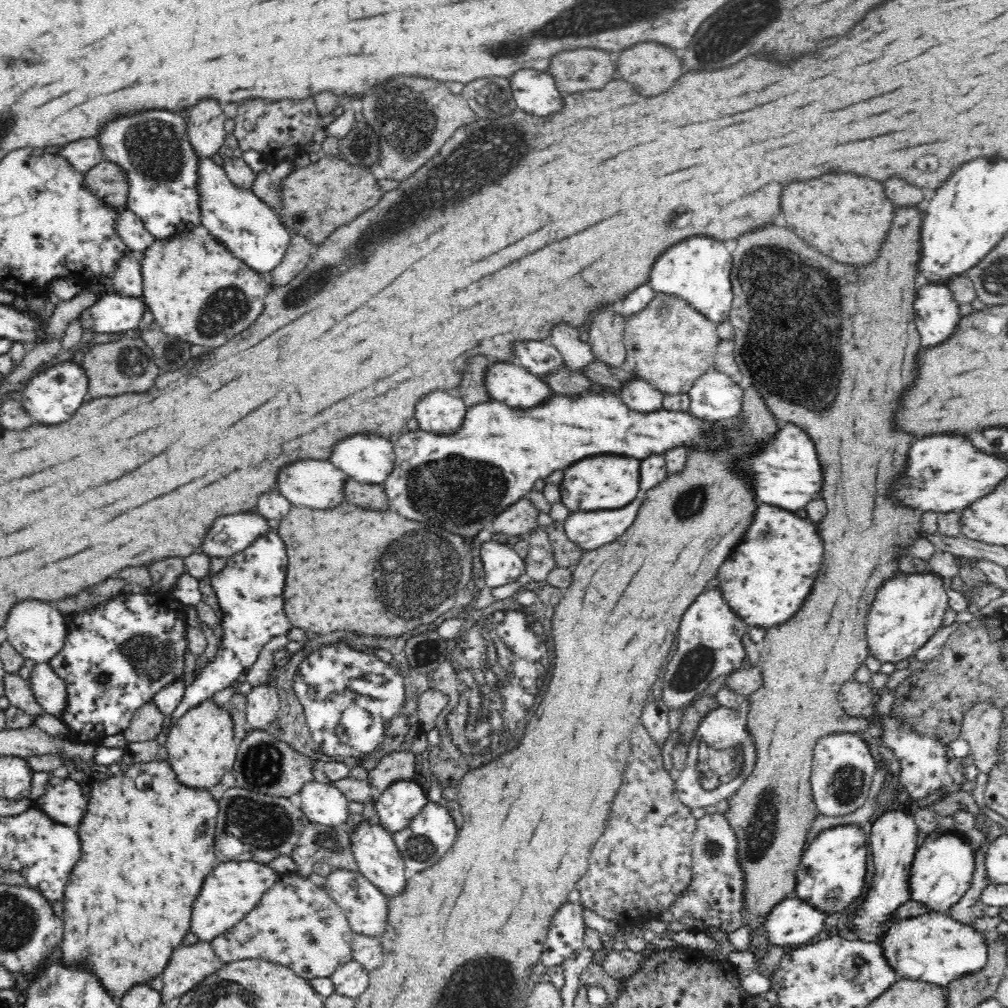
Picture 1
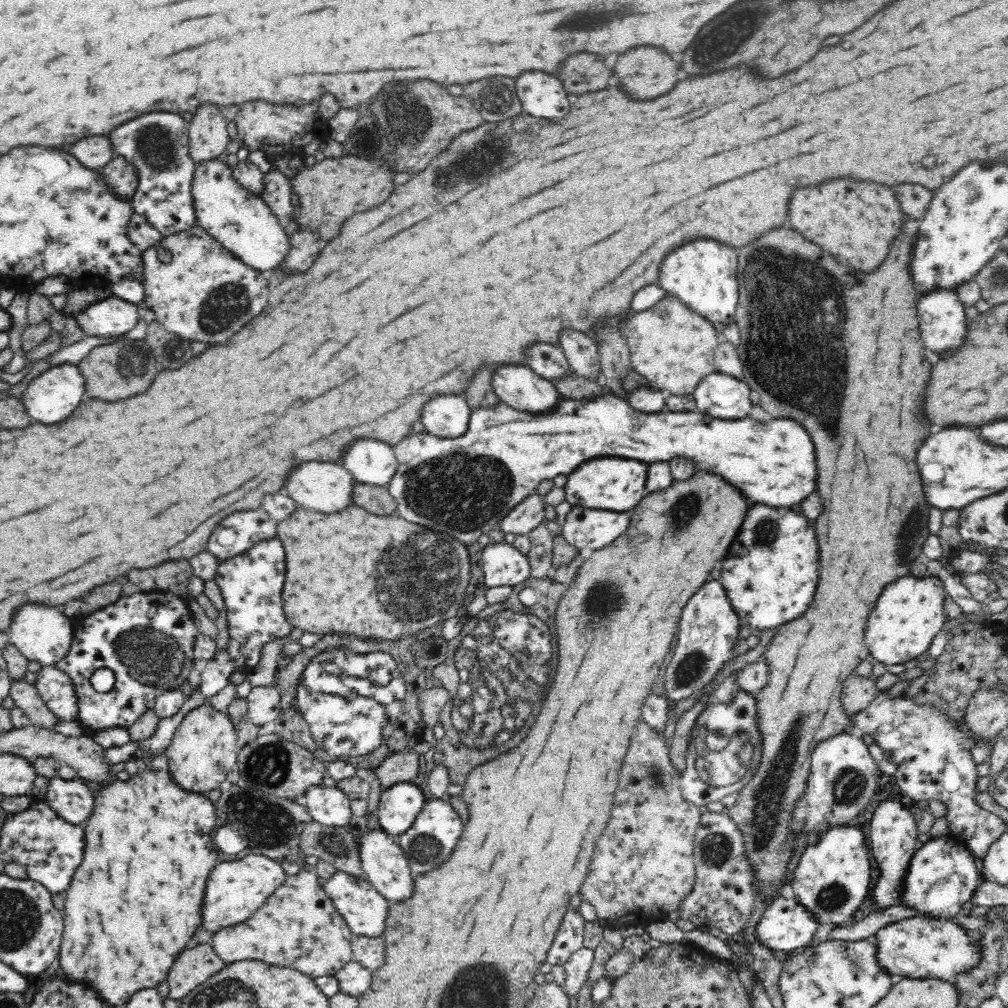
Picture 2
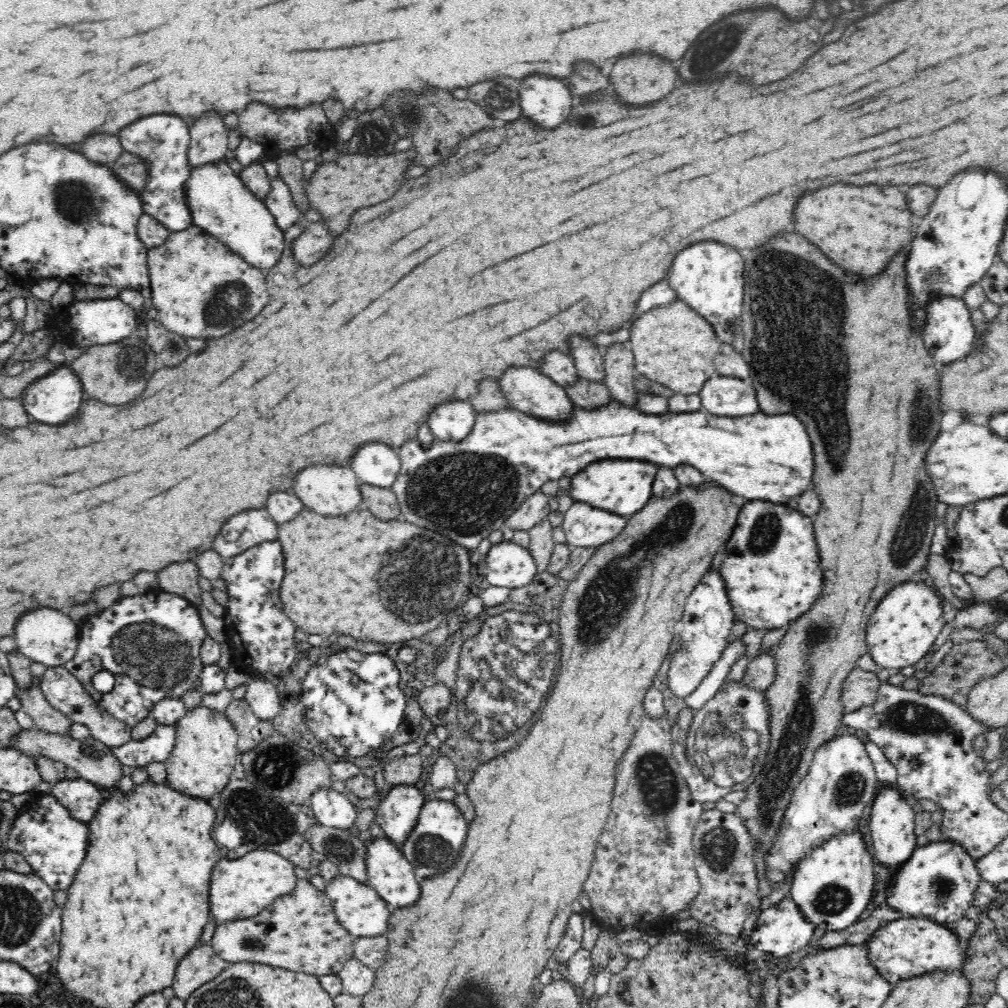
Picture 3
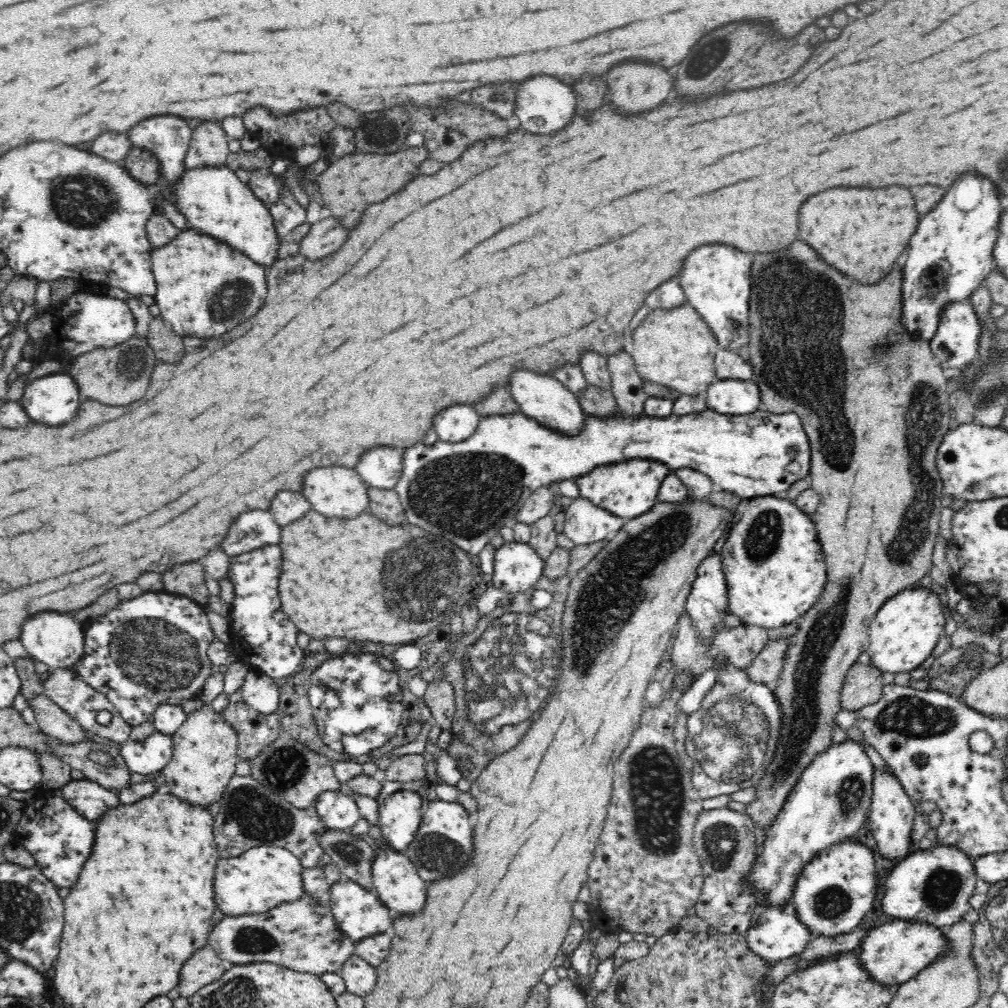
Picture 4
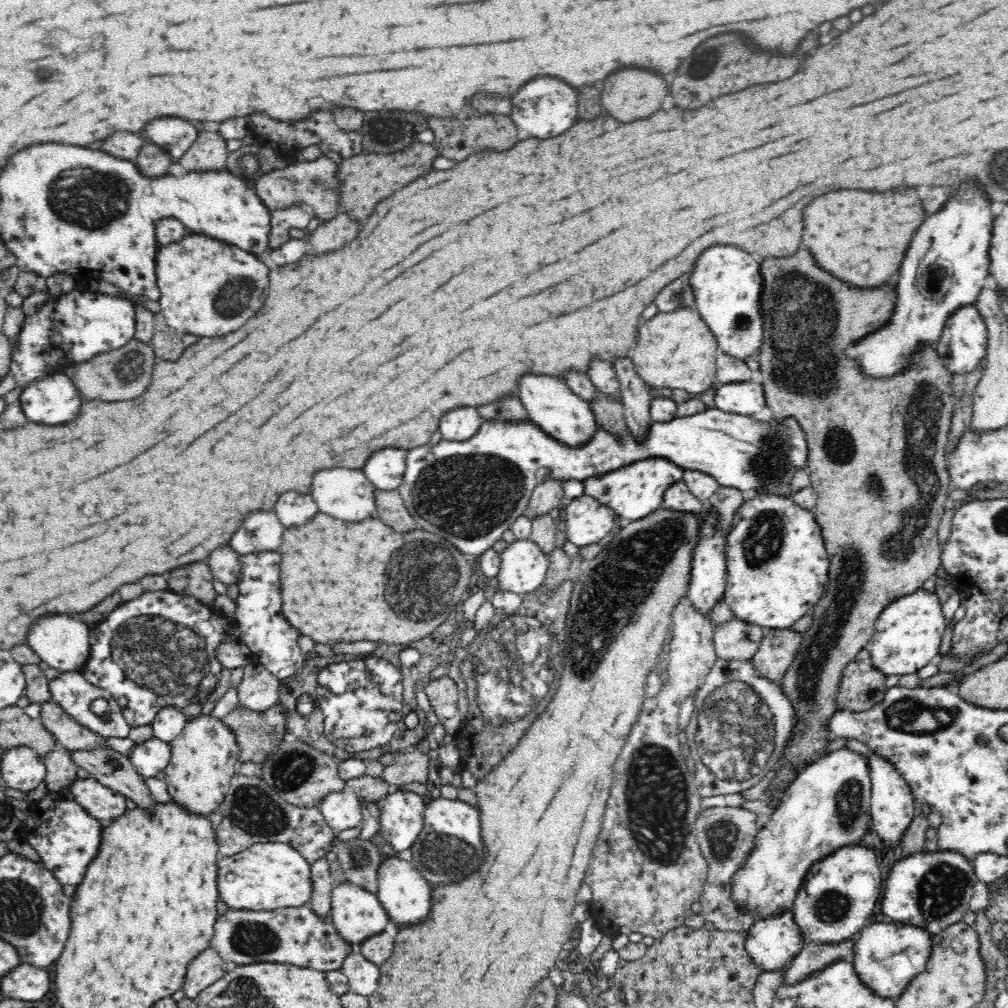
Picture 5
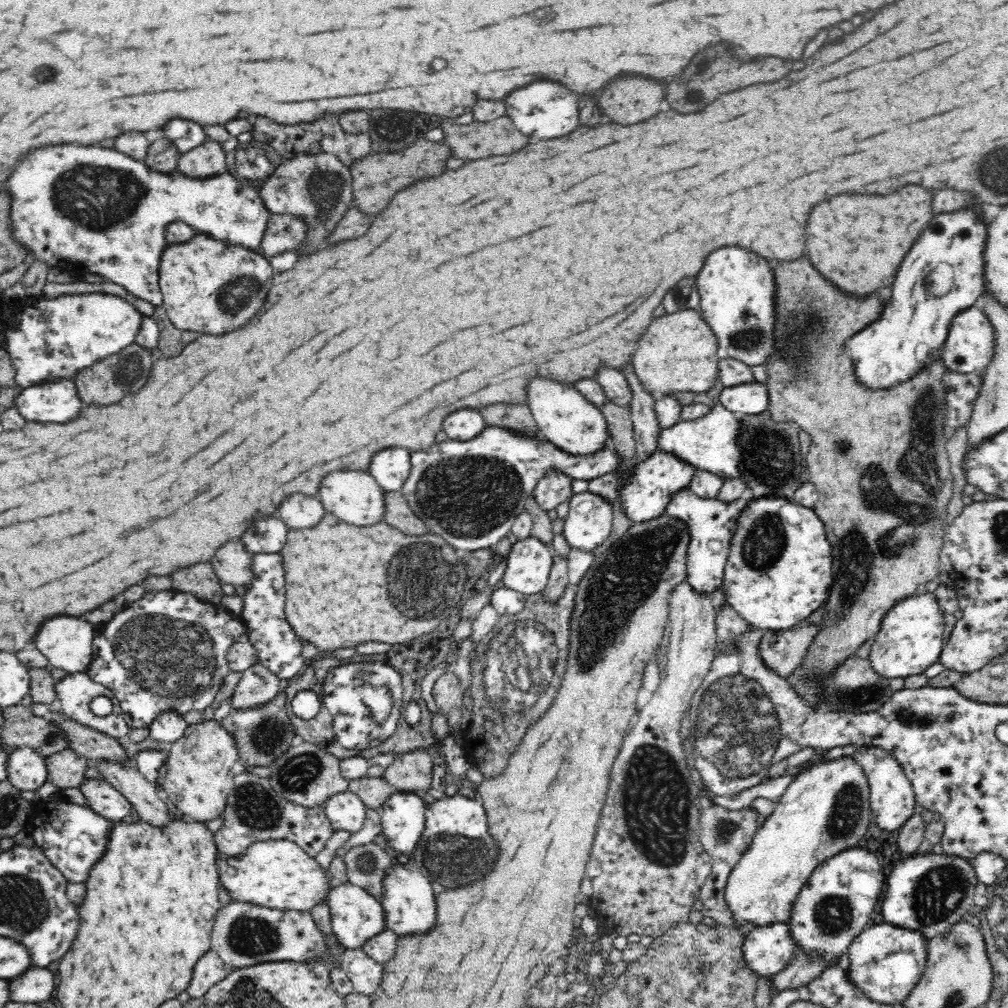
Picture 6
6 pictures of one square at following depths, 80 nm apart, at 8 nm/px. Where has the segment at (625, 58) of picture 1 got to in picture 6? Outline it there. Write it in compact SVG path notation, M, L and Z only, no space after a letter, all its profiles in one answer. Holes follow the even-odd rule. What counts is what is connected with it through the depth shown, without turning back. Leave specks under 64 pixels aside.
M622 76L608 82L600 96L598 106L614 122L628 126L646 120L660 112L664 102L664 88L660 82L642 76Z

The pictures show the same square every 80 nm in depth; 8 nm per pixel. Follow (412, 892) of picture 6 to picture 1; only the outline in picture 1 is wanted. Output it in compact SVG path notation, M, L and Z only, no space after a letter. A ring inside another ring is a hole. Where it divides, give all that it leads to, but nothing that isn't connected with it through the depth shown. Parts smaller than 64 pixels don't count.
M354 818L348 828L351 834L350 844L352 844L354 859L359 871L369 882L386 896L394 896L394 894L400 894L402 890L406 890L406 884L408 884L405 876L406 864L400 855L400 850L396 847L392 834L382 825L360 818Z

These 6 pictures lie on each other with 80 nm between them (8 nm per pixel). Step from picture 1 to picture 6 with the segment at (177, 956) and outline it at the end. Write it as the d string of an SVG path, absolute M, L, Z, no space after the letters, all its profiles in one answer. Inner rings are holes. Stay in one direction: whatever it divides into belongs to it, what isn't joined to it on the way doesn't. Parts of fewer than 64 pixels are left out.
M206 952L196 964L192 972L192 980L189 982L187 992L191 998L202 998L204 993L217 982L224 980L234 968L224 963L217 952Z

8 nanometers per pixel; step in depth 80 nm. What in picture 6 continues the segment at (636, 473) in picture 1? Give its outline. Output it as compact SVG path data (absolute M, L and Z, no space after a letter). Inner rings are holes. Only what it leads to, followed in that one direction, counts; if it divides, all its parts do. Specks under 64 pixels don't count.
M663 450L652 453L646 460L640 461L628 476L628 480L621 480L617 472L609 473L588 481L588 492L603 496L608 502L621 502L623 511L634 523L641 523L665 514L666 505L671 496L680 490L688 490L692 476L698 468L689 462L680 460L671 452Z

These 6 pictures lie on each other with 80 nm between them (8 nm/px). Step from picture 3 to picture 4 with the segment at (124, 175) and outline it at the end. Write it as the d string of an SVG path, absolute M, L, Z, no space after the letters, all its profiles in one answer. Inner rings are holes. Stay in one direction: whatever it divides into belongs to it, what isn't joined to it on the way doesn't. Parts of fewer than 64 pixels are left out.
M132 148L125 159L117 162L144 185L155 184L159 180L160 167L158 159L147 148Z

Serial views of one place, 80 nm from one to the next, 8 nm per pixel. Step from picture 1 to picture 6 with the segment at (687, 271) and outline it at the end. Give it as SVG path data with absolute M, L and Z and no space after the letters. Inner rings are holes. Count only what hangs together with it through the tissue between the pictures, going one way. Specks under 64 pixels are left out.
M736 246L718 248L706 258L702 270L696 276L696 286L700 295L699 311L712 326L718 338L720 352L724 352L722 356L734 358L750 367L765 365L770 358L774 358L774 354L778 352L775 350L773 338L775 320L778 319L775 318L775 282L770 266L762 256Z

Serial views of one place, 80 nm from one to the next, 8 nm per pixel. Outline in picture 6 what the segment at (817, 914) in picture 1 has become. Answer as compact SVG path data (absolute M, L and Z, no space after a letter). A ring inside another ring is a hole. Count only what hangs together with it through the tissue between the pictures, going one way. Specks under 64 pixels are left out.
M787 921L754 927L746 931L743 942L747 966L760 977L784 970L798 950Z

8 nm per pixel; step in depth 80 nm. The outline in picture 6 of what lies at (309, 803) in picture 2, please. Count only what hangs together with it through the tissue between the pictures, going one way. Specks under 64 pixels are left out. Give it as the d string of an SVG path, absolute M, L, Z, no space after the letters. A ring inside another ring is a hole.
M344 791L326 800L322 806L333 826L333 831L360 832L366 820L367 806L353 792Z

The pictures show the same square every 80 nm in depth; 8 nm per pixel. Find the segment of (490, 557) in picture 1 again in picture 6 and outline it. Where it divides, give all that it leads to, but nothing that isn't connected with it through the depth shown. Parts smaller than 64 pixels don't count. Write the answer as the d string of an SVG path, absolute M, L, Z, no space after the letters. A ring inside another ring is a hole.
M530 536L511 546L500 585L524 595L542 593L553 565L552 547Z

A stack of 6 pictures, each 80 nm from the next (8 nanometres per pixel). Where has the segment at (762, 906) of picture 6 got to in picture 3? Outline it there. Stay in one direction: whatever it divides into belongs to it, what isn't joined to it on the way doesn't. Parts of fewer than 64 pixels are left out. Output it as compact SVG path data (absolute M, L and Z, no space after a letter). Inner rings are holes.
M843 734L815 750L808 774L796 786L777 838L772 849L766 853L765 876L773 887L784 881L786 873L795 871L808 852L840 832L859 828L864 810L873 802L879 784L872 760L868 757L870 748L856 734Z

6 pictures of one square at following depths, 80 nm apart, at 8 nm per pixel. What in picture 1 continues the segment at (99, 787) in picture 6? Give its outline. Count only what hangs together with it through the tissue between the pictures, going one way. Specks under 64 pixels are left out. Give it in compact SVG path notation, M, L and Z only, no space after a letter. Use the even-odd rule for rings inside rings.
M51 775L44 794L33 802L33 806L46 812L56 823L76 827L82 822L87 802L79 780Z

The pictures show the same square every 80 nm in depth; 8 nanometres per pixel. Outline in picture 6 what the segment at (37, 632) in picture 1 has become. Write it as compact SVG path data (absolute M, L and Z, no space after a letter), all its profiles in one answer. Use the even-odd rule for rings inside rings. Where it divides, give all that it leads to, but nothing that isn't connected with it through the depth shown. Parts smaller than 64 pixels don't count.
M74 616L50 618L38 630L34 644L53 668L86 672L92 662L95 627Z

